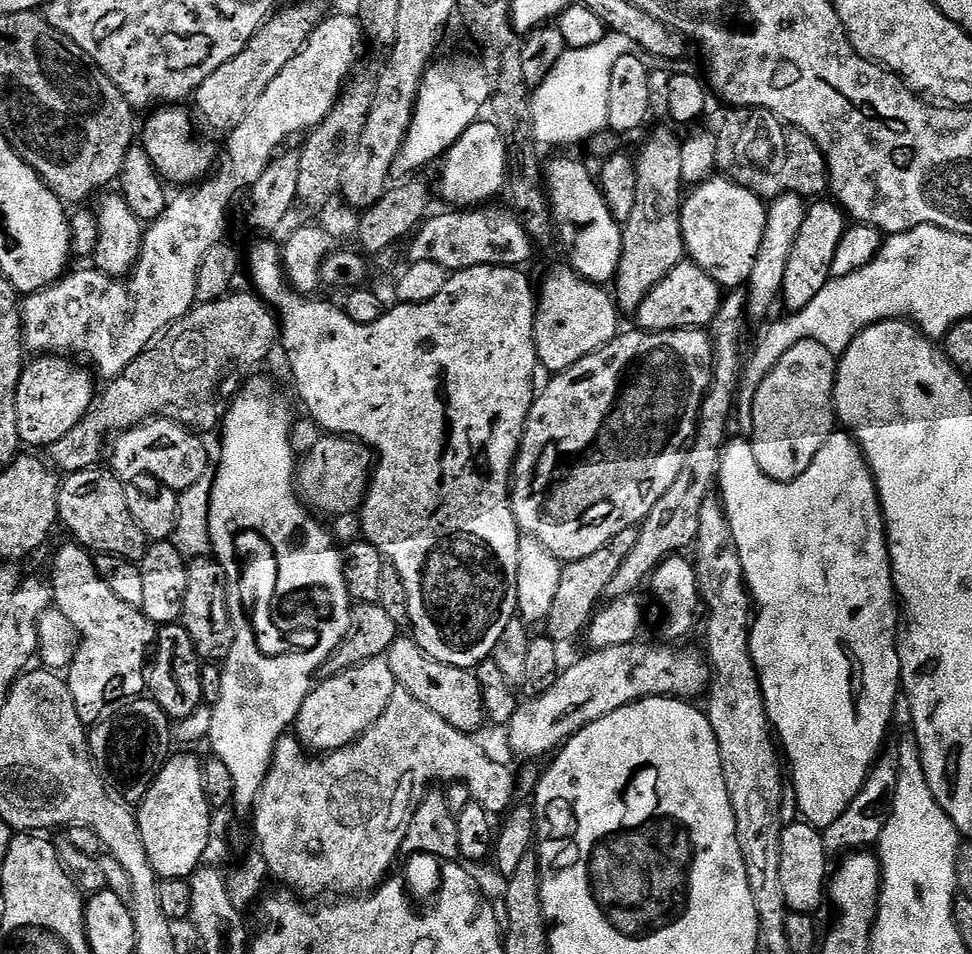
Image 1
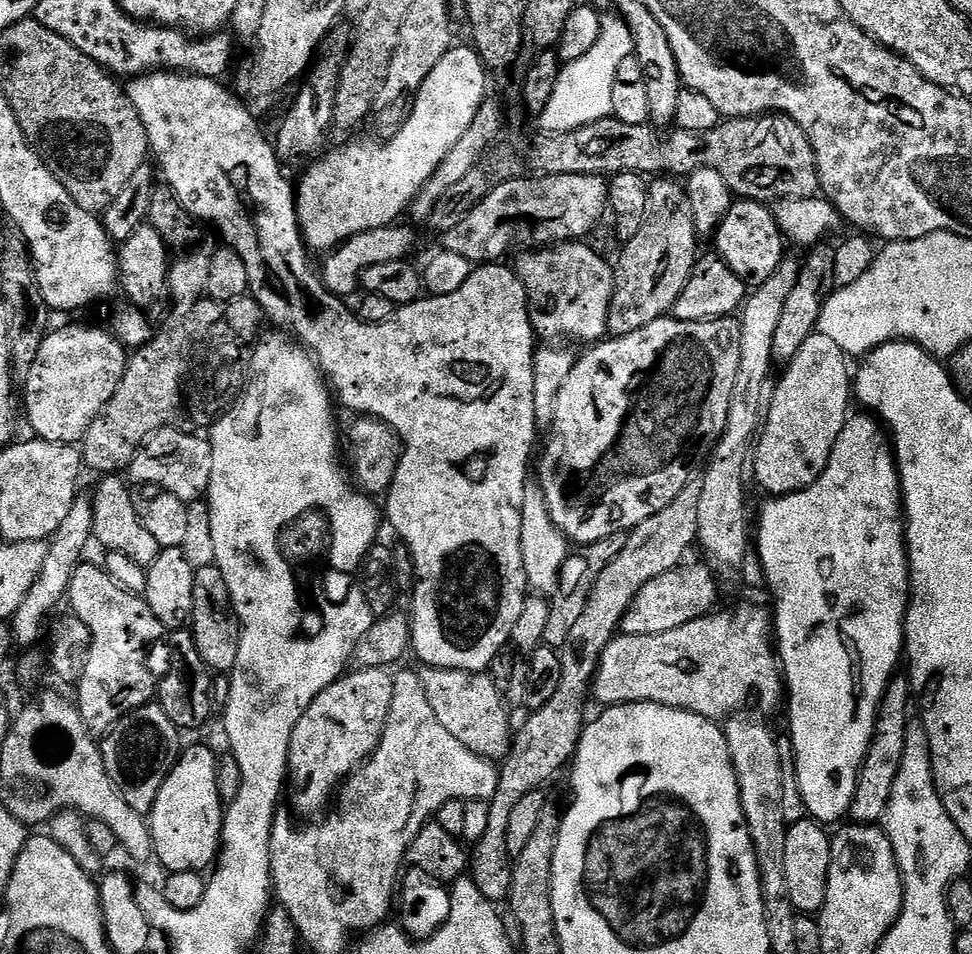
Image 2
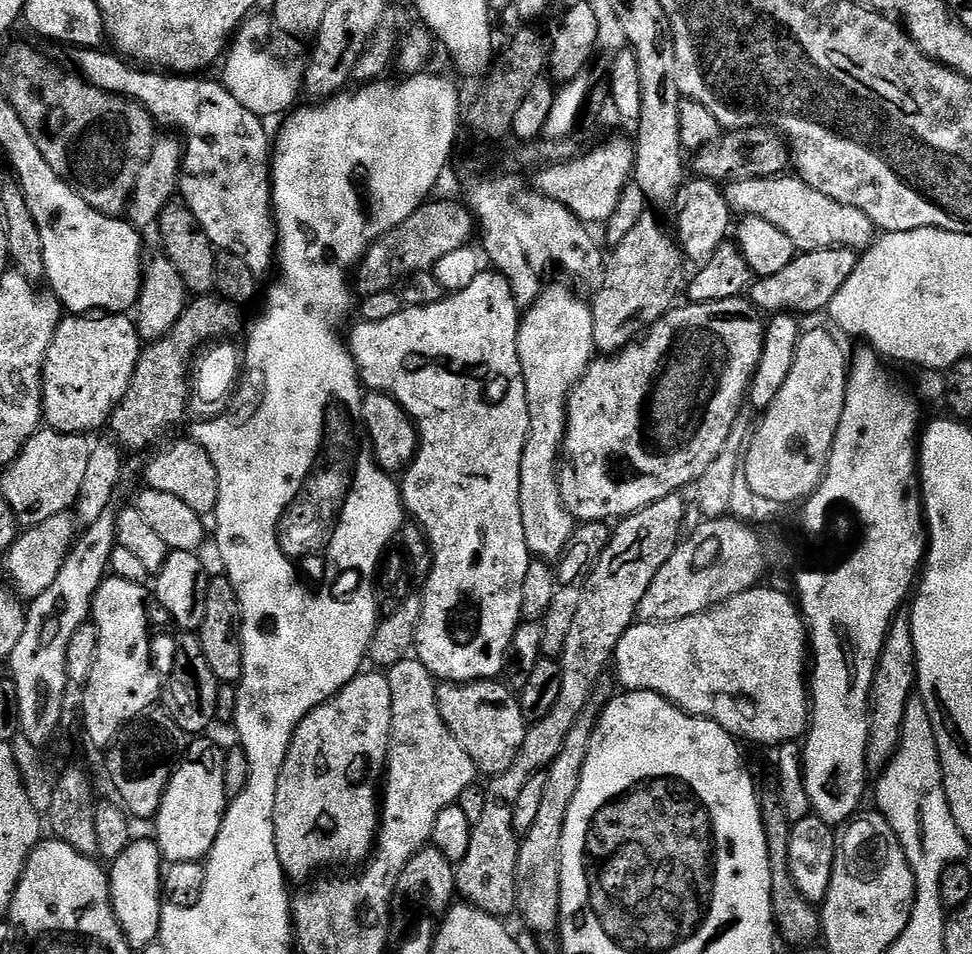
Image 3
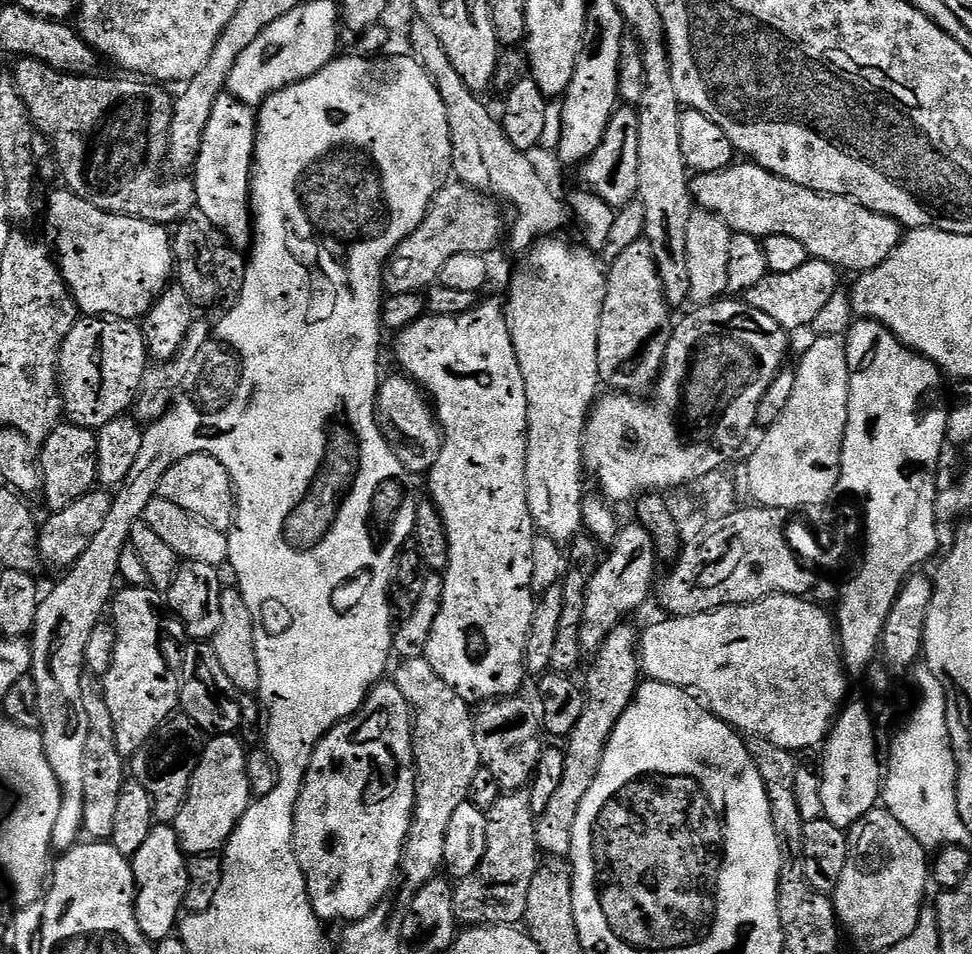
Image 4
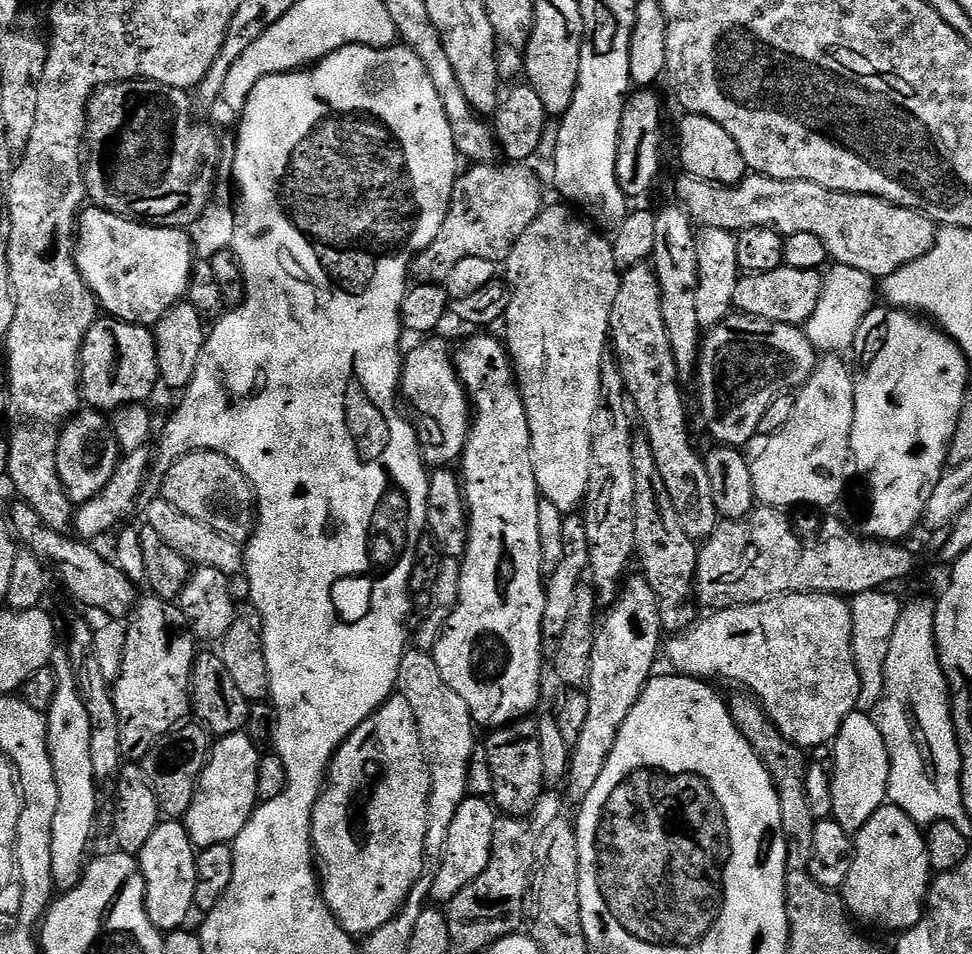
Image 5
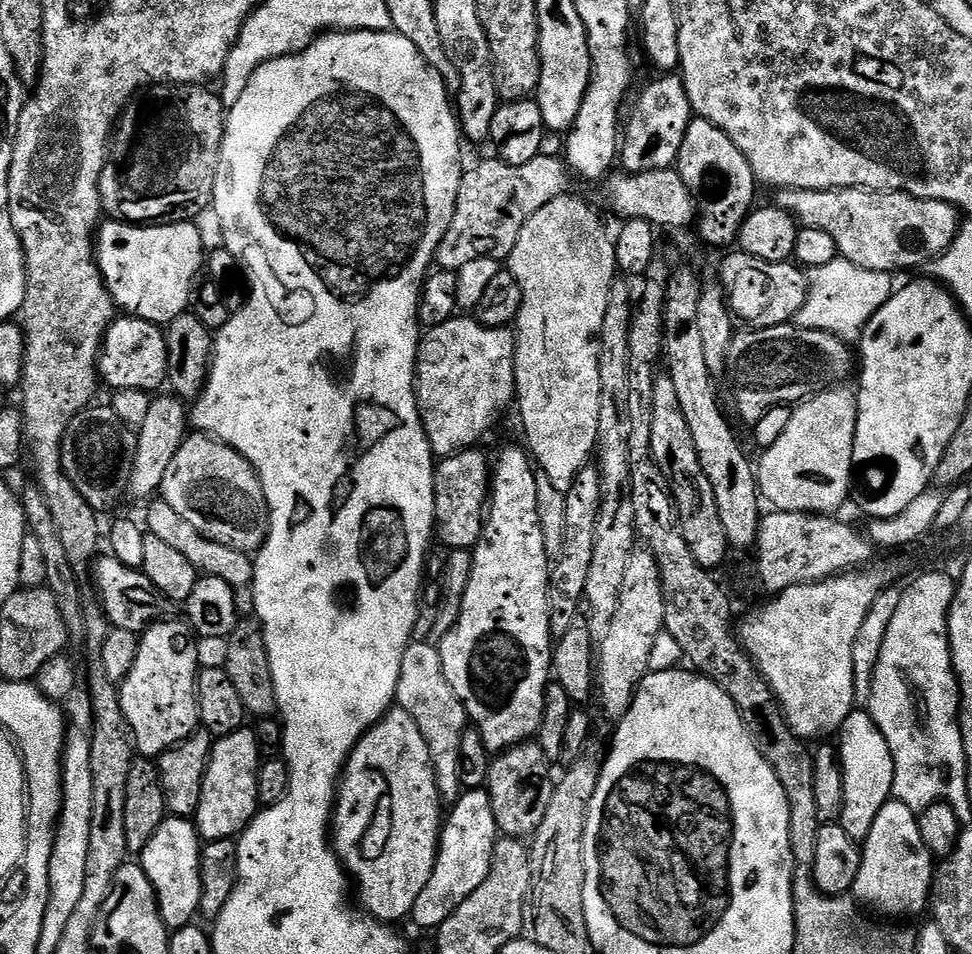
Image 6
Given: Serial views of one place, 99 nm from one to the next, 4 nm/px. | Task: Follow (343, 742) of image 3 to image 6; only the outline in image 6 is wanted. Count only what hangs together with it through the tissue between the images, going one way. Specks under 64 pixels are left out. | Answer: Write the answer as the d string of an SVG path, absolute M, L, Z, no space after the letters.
M399 706L393 707L364 737L356 743L354 750L348 756L348 763L342 769L342 779L338 784L338 795L334 805L334 851L344 865L347 875L354 881L354 888L360 891L359 907L373 920L381 922L397 922L411 917L414 902L418 902L418 894L422 894L426 882L430 882L430 874L436 865L436 851L440 848L440 829L442 827L442 812L440 816L440 788L436 785L437 769L434 767L434 757L428 748L426 738L418 730L418 726L408 717L406 710Z

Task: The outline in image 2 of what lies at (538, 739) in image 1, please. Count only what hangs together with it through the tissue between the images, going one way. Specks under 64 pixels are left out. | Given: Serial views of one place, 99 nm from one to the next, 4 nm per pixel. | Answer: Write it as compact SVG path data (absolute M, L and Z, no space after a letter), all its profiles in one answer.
M740 604L733 612L713 611L707 616L699 616L697 620L686 622L686 626L678 626L678 630L666 630L666 634L650 634L649 636L617 635L610 641L600 659L596 671L596 678L592 681L591 695L601 700L601 705L613 704L665 704L671 708L682 708L686 712L693 712L713 722L724 722L735 717L747 704L756 703L764 712L772 712L783 705L786 700L786 685L782 679L782 669L778 663L778 653L774 647L774 616L771 611L759 608L756 604Z

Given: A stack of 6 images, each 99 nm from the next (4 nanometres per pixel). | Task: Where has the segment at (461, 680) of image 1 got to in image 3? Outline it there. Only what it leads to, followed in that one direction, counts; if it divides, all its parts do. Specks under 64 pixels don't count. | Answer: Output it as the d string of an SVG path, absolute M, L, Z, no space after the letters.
M499 679L471 680L468 684L444 682L436 689L436 701L444 725L456 736L462 750L470 754L477 773L484 775L485 772L488 778L510 770L530 727L522 714L519 695L500 683Z

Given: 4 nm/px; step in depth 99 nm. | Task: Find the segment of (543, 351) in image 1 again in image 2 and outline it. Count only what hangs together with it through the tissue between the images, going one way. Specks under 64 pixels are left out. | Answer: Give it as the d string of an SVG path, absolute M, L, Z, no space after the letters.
M565 242L563 244L553 244L535 250L524 250L515 257L514 271L519 280L524 284L524 289L528 292L528 313L532 319L532 329L536 331L537 337L544 342L568 342L564 340L581 340L584 346L591 346L607 337L608 315L610 314L610 302L616 289L616 273L611 263L607 264L594 249L588 245L588 242Z

